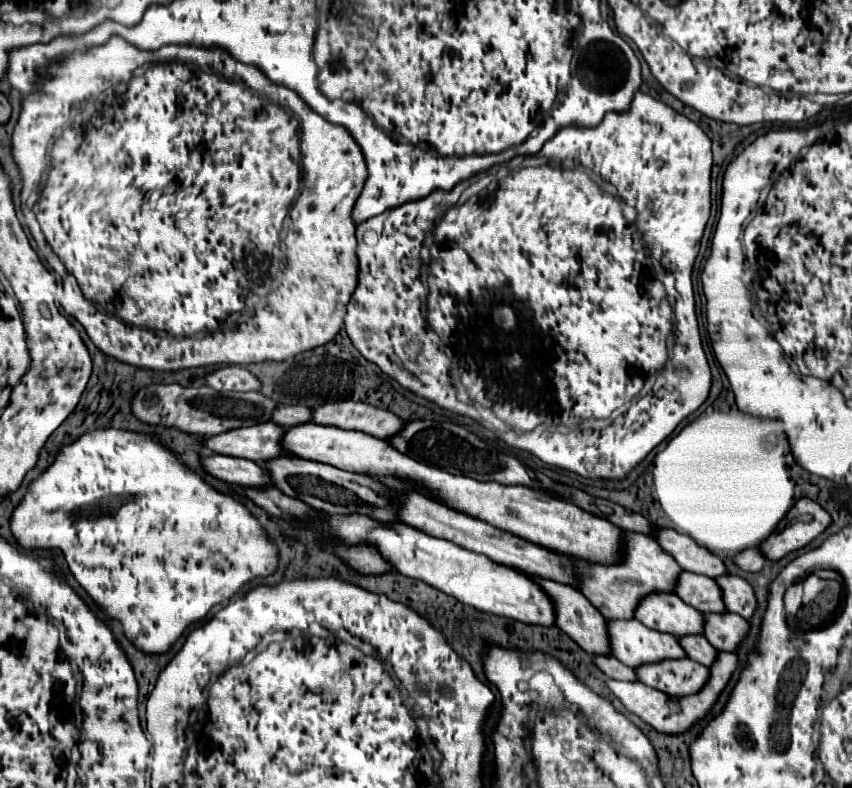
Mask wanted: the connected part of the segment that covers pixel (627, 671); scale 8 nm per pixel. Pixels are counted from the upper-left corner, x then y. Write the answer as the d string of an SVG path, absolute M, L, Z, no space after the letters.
M592 655L592 661L594 665L604 673L608 675L610 679L630 679L630 681L636 681L634 677L634 671L630 667L624 667L618 659L614 657L608 657L608 655Z

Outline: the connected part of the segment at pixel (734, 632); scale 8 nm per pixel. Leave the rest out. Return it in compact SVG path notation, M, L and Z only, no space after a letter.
M708 613L704 637L720 651L734 651L748 631L748 621L734 613Z

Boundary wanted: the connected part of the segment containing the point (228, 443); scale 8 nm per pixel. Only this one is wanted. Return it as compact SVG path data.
M266 421L264 425L250 425L242 429L230 429L214 437L204 437L202 447L210 449L212 453L242 457L260 463L278 455L286 455L280 449L282 431L284 429L280 425Z

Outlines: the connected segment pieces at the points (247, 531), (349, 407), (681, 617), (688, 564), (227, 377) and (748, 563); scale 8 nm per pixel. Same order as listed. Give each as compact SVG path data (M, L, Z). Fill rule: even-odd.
M106 429L106 431L96 431L96 433L86 433L82 439L74 441L72 445L66 445L56 461L38 477L30 483L26 497L22 503L14 509L10 529L18 543L22 547L44 547L44 549L60 549L64 553L64 559L76 577L76 581L88 591L88 595L110 615L120 619L124 633L130 641L136 643L138 649L146 653L164 653L170 649L170 645L182 635L182 631L194 623L200 621L208 615L208 611L214 605L226 603L246 581L254 577L266 577L274 573L278 565L278 549L276 545L268 539L260 523L252 517L252 513L236 499L234 495L222 495L218 491L212 491L200 477L198 471L186 469L168 449L164 449L156 439L148 435L138 435L138 433L126 433L118 429Z
M352 399L316 405L310 409L310 415L314 423L334 425L340 429L356 429L380 439L398 433L404 425L404 421L394 413Z
M654 591L646 595L638 601L634 617L650 629L672 633L676 637L702 633L702 613L674 593Z
M654 525L654 533L650 533L650 537L654 537L658 545L662 545L662 549L666 549L666 553L670 553L674 561L678 561L678 565L682 565L684 571L700 573L712 579L726 573L726 567L720 557L712 555L708 549L700 547L694 539L680 535L674 529Z
M226 365L204 377L204 383L218 391L254 391L260 387L260 381L246 369L238 365Z
M744 549L738 555L734 555L732 561L742 571L760 571L766 559L762 557L762 553L758 549Z

